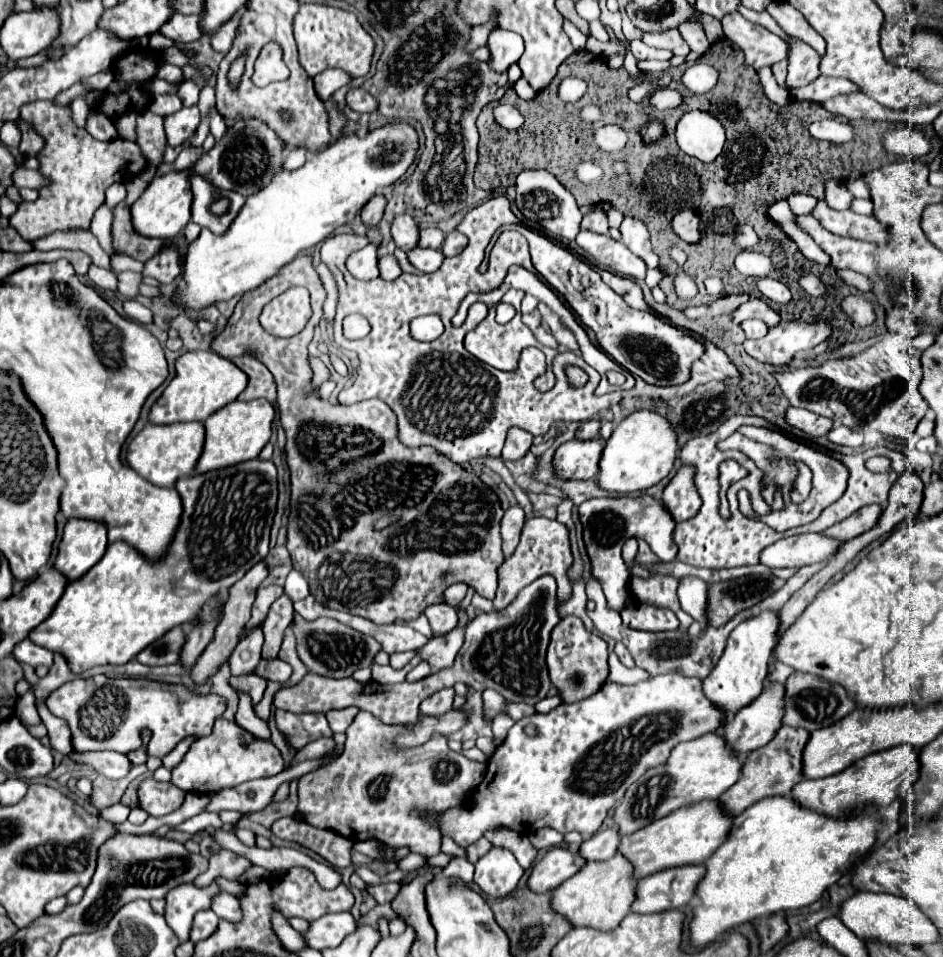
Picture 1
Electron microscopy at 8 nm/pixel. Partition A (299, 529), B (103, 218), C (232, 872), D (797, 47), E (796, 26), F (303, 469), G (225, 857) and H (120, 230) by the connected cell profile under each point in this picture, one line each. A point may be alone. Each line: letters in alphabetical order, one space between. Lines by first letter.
A F
B
C G
D
E
H

